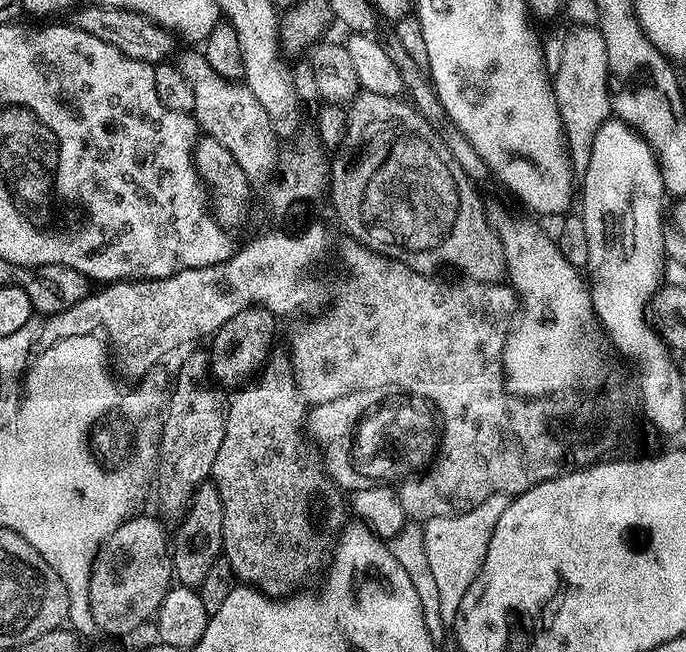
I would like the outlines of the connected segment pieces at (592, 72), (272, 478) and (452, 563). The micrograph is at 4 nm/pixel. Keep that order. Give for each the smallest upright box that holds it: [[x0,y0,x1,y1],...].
[[552,24,612,170],[210,355,346,594],[423,492,509,622]]

